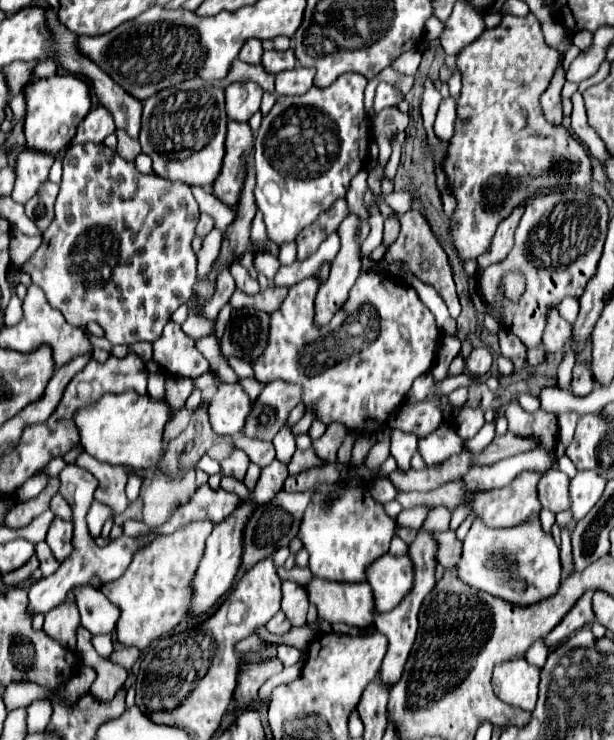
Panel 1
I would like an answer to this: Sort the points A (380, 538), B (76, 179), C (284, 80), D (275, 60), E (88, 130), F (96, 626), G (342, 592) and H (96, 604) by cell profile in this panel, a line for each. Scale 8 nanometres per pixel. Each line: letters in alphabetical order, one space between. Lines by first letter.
A
B
C
D
E
F H
G

